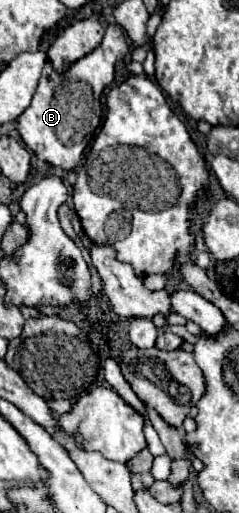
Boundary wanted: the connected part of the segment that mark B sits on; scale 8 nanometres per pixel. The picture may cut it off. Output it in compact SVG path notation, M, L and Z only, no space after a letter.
M112 24L106 28L106 36L98 48L94 48L84 58L72 62L66 70L56 72L46 60L38 88L34 92L32 104L16 118L16 130L22 136L26 148L30 148L42 162L48 162L66 172L80 164L80 158L90 144L94 130L100 126L102 102L98 98L106 86L116 78L116 64L130 52L128 38L122 26Z

